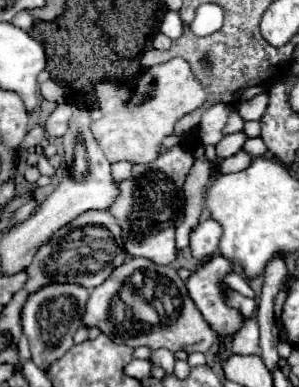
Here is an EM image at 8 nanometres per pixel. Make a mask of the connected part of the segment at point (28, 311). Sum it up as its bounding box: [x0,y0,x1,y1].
[21,282,89,370]

